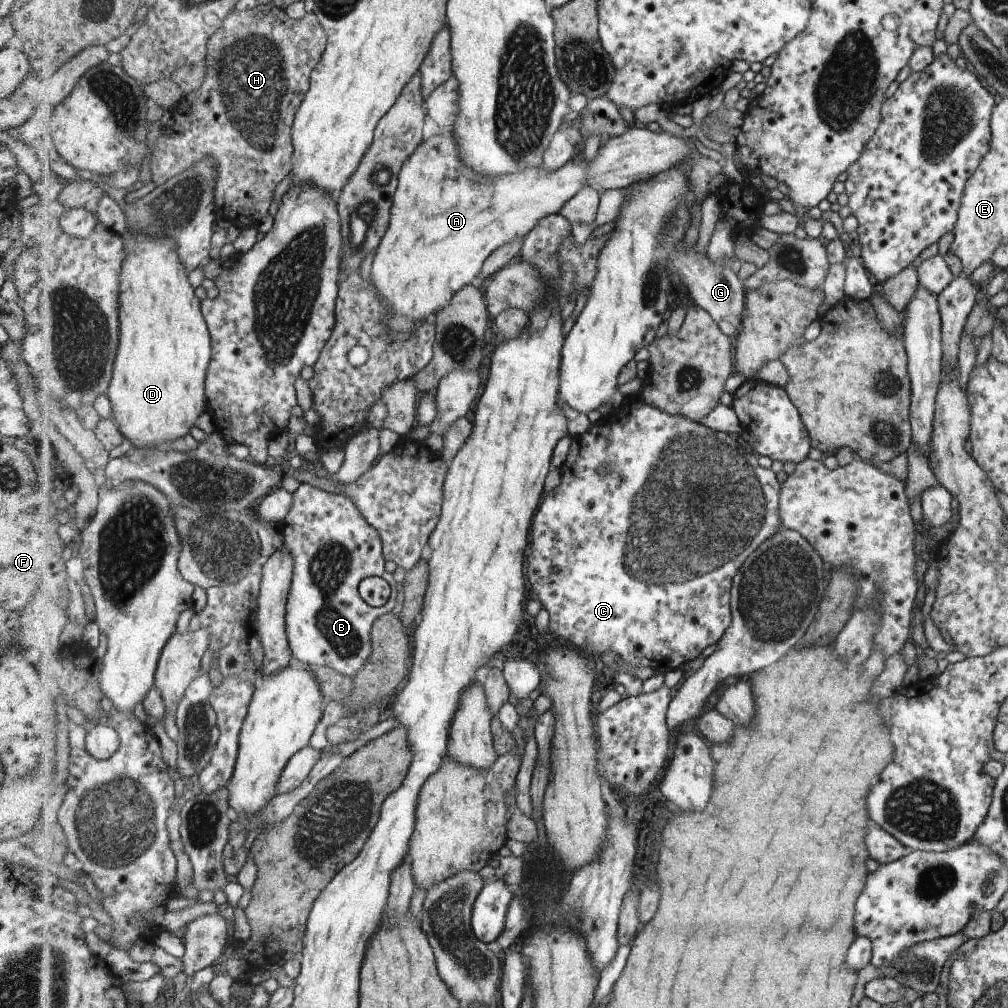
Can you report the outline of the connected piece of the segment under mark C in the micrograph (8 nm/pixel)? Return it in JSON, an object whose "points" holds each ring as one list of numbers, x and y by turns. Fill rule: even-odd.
{"points":[[641,390,635,391,632,394,626,395,623,398,627,400,629,409,631,410,628,414,627,420,625,422,614,422,601,420,597,423,591,424,590,428,584,434,576,436,571,439,571,446,569,448,566,460,561,464,559,472,561,473,561,482,547,494,544,495,544,499,540,503,540,507,536,512,533,519,532,530,530,531,530,553,529,553,529,578,530,586,532,591,537,594,538,598,545,609,549,612,549,632,553,637,556,637,559,641,561,638,565,642,571,642,573,646,581,648,581,650,589,650,595,654,605,654,605,652,614,651,617,653,622,660,629,664,629,666,649,666,649,668,655,668,659,672,666,673,669,672,669,666,673,668,679,667,682,664,689,663,695,658,699,658,705,648,709,646,716,646,721,639,724,638,725,632,732,624,732,588,734,585,734,579,737,573,744,566,745,560,747,560,753,552,757,550,766,540,773,538,776,534,781,533,782,529,785,529,783,522,781,522,780,515,780,492,781,483,777,480,777,474,773,472,770,468,765,468,761,464,761,455,750,446,750,443,746,443,745,440,739,438,737,434,729,434,727,432,721,432,705,426,701,421,697,422,687,416,679,414,671,414,671,412,665,412,651,404,644,402,642,398],[657,652,663,652,665,658,657,660]]}

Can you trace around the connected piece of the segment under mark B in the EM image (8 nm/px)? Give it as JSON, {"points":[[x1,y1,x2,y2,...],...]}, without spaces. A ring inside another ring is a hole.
{"points":[[300,484,293,493,293,508,284,518,282,524,284,544,295,558,294,577,288,598,286,624,288,639,294,656,309,666,329,667,345,676,356,678,363,670,373,652,372,628,377,619,390,613,401,599,397,590,395,573,385,570,384,544,379,531,375,530,345,495,326,492,315,485],[369,577,385,578,393,592,389,602,380,607,371,606,363,600,360,584]]}

